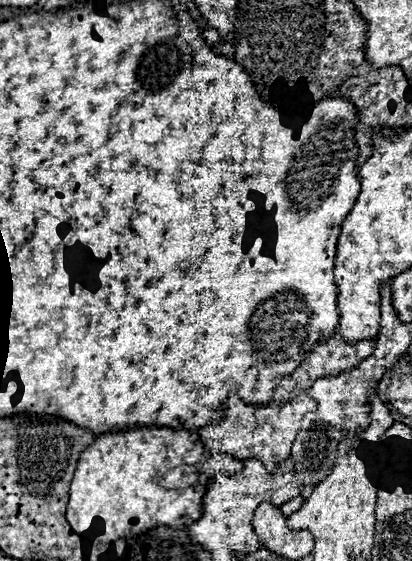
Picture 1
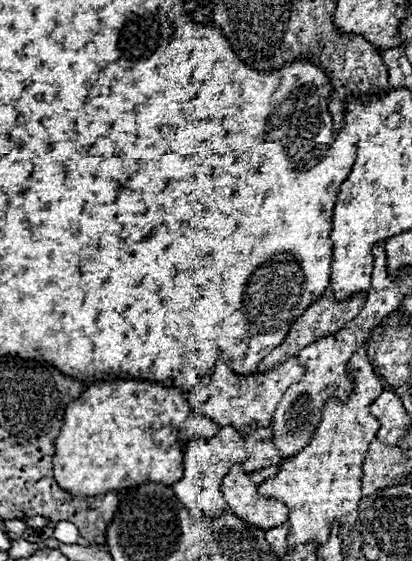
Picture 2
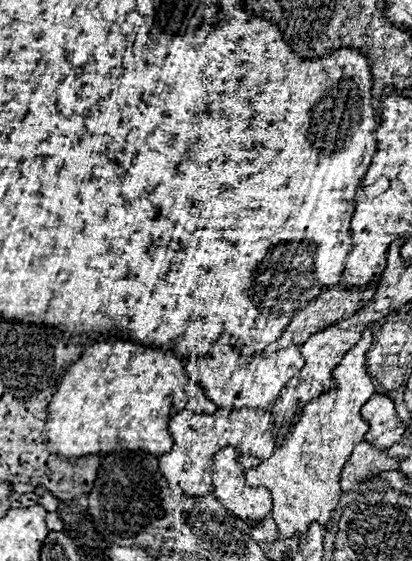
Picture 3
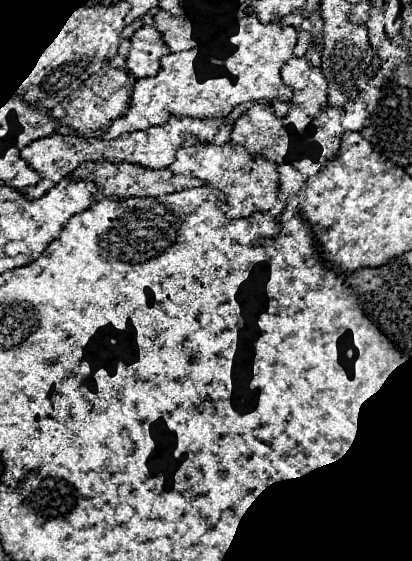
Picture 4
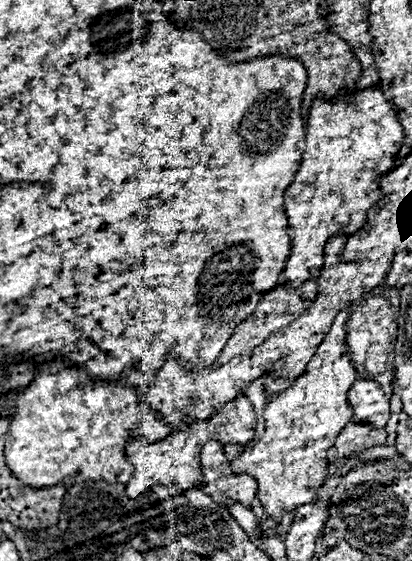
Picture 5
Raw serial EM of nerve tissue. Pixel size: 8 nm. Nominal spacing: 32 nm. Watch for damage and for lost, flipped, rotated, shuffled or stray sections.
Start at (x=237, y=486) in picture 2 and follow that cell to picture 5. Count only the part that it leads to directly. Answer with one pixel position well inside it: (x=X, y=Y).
(x=219, y=482)

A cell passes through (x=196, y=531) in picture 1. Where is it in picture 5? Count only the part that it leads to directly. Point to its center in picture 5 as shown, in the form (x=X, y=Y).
(x=231, y=422)

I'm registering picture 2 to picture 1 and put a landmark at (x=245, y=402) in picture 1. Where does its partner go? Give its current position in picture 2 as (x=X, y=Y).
(x=230, y=374)

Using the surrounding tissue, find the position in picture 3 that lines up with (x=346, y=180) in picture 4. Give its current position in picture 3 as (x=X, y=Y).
(x=146, y=401)

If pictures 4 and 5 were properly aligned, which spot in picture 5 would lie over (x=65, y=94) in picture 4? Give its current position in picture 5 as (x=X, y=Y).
(x=399, y=321)

